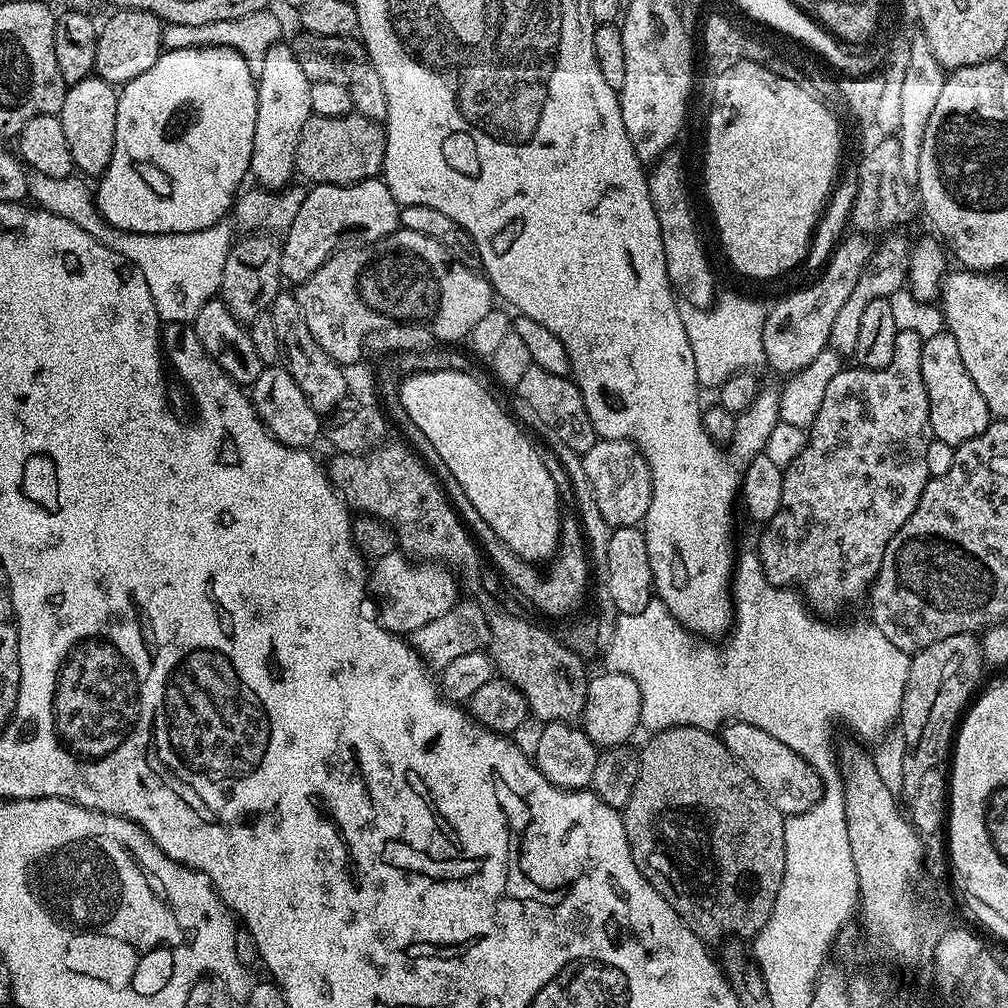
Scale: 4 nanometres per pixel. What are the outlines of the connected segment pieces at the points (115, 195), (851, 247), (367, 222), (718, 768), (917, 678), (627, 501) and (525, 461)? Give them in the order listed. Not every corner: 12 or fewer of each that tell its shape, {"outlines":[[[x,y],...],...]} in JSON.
{"outlines":[[[161,51],[94,188],[123,232],[197,232],[252,167],[254,68]],[[845,235],[820,280],[764,317],[767,367],[800,372],[829,347],[874,244]],[[383,179],[318,184],[280,249],[299,286],[341,246],[386,238],[401,205]],[[715,731],[647,738],[634,866],[701,940],[766,926],[785,813]],[[973,633],[915,653],[898,717],[899,793],[951,749],[984,671]],[[628,440],[582,455],[610,528],[637,527],[652,475]],[[471,371],[400,401],[483,527],[523,560],[560,541],[541,449]]]}

